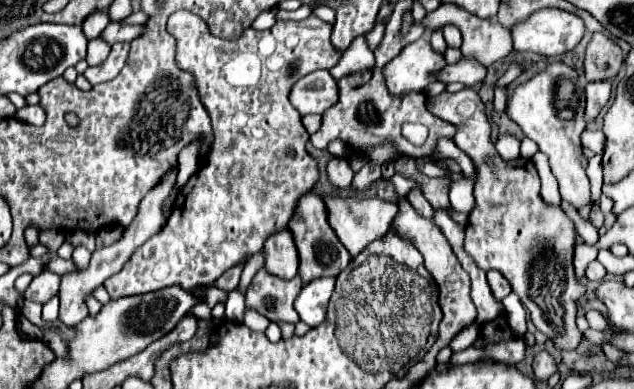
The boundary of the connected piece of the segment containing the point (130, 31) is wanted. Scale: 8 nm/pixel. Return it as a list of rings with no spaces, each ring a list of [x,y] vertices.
[[[111,22],[111,24],[103,30],[101,38],[103,38],[107,44],[115,44],[115,42],[123,42],[123,40],[131,42],[131,40],[137,38],[141,32],[143,32],[143,26],[125,26],[125,24],[121,24],[121,22]]]

